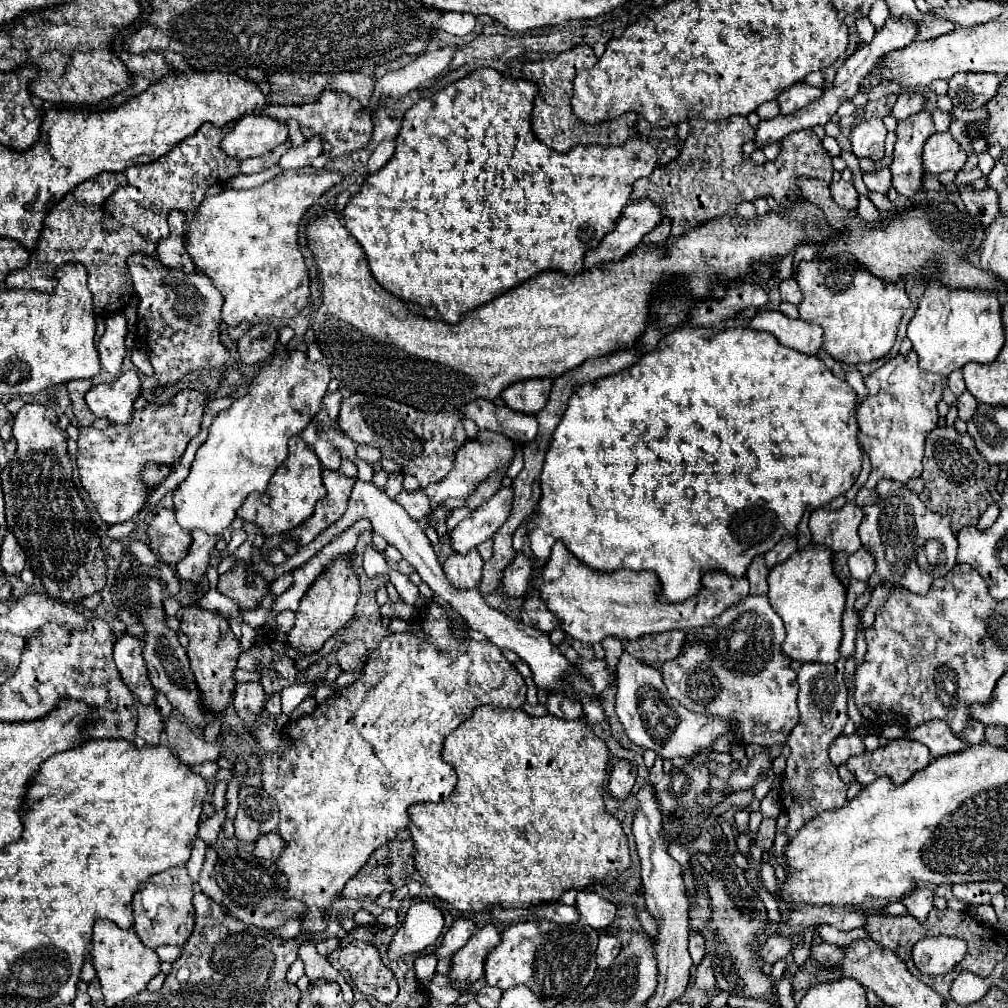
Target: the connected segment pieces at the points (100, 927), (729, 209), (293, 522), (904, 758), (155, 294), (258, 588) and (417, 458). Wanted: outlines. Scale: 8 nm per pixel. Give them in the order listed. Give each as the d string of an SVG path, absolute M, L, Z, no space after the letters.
M99 919L93 929L93 941L91 941L91 963L97 971L97 979L101 983L103 1001L107 1007L115 1007L127 997L133 997L141 993L147 983L159 973L159 957L155 951L141 945L139 937L133 933L133 929L121 929L113 925L107 919Z
M733 115L721 121L691 119L689 125L693 133L683 143L679 155L669 165L655 167L649 177L639 179L631 193L631 201L651 199L661 209L663 219L669 219L673 225L695 227L713 223L721 217L735 219L735 207L741 201L755 201L757 197L769 195L781 207L789 209L793 203L787 201L785 195L791 193L791 185L797 183L799 177L831 181L831 155L811 129L791 133L781 141L781 151L775 161L755 165L751 157L743 155L743 145L755 137L755 130L745 117Z
M297 435L289 439L289 457L279 467L279 471L271 477L265 497L259 493L251 493L237 511L237 517L249 523L255 523L263 535L279 537L295 527L299 527L309 515L315 511L315 503L325 497L325 487L321 481L321 463L317 455L305 445L305 441Z
M905 737L889 741L873 753L865 751L861 757L851 757L847 767L863 787L871 785L877 777L889 777L895 785L901 785L911 779L913 773L925 769L929 761L929 749Z
M135 253L127 259L135 291L139 295L135 347L149 355L159 385L183 379L195 369L225 369L225 383L237 385L241 379L237 363L219 343L221 293L203 273L181 273L165 269L155 257Z
M237 561L235 569L219 577L219 593L231 597L233 601L239 603L239 609L253 609L267 593L269 583L263 581L257 571L255 571L255 581L247 583L245 581L245 565L243 561Z
M351 395L341 403L337 421L349 439L377 447L383 457L403 465L403 473L415 475L421 487L445 479L455 465L455 449L467 441L463 421L455 411L425 413L387 397Z

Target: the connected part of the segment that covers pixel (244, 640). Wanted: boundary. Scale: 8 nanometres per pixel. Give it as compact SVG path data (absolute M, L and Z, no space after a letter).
M237 619L238 623L241 625L242 636L240 638L241 650L247 651L253 645L255 645L255 629L251 628L248 624L243 622L241 619Z

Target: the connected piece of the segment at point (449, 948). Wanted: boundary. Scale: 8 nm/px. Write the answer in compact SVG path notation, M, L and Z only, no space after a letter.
M455 919L451 929L445 933L443 941L437 945L435 949L435 955L439 959L445 959L445 957L451 957L455 955L467 941L469 937L477 931L477 925L473 921L467 921L467 919Z

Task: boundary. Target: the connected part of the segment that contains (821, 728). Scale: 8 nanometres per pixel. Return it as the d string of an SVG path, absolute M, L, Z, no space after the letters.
M845 609L843 611L843 641L839 647L839 659L835 663L803 663L797 671L797 683L799 683L799 713L801 721L791 731L787 745L791 747L791 757L787 759L787 769L783 775L783 787L781 787L781 799L785 805L785 811L789 815L789 825L785 827L785 833L789 837L795 837L795 833L811 821L817 813L825 809L837 809L845 805L847 801L847 785L841 781L837 767L829 761L827 749L835 741L837 735L841 735L843 725L847 723L847 687L843 681L845 663L855 653L855 637L859 629L859 613L857 609Z

